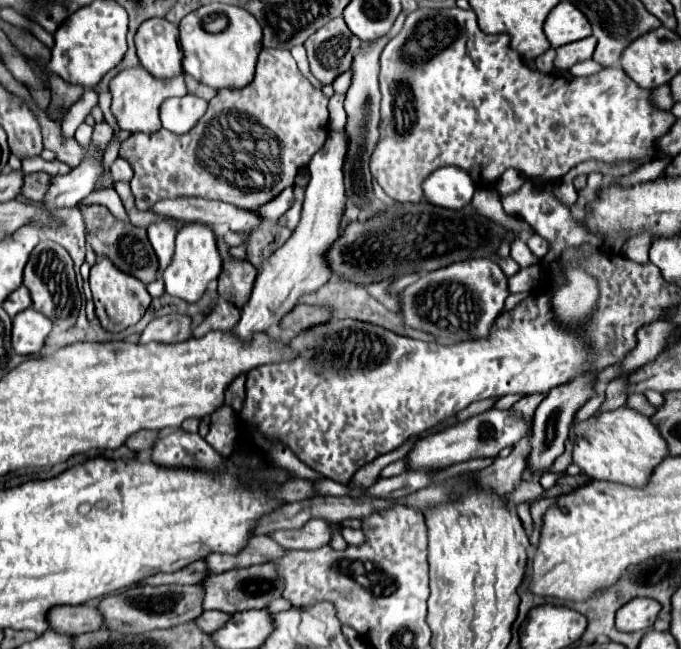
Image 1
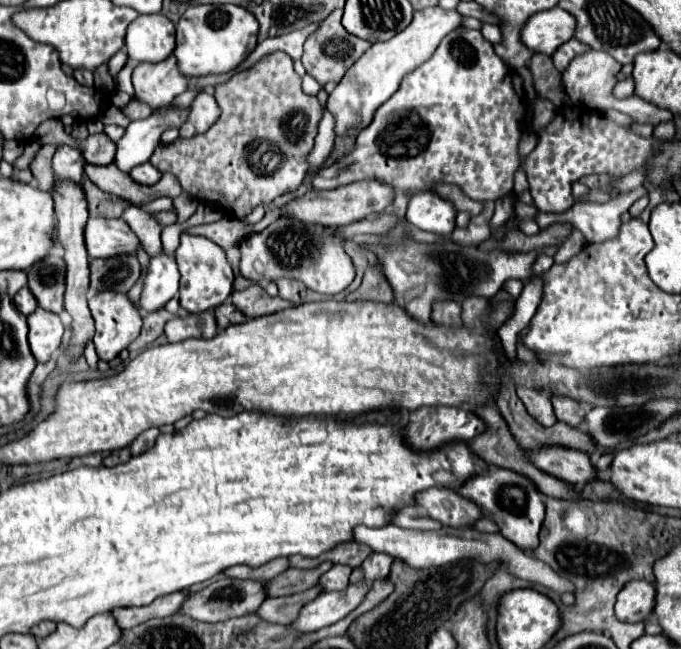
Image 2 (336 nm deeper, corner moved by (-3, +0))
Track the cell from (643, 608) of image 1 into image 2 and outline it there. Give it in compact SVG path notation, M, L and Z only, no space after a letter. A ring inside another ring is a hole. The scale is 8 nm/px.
M633 581L633 585L621 589L615 603L615 615L619 621L625 623L647 621L651 619L653 605L655 605L655 587L647 581Z

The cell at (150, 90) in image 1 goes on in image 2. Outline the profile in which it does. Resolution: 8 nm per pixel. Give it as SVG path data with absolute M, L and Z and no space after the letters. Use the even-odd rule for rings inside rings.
M167 57L161 63L139 63L133 69L135 99L151 109L169 105L173 97L187 89L187 77L179 73L175 57Z

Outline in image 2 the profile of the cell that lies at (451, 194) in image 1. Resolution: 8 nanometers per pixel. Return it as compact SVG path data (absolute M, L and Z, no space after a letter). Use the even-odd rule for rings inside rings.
M423 191L411 197L405 217L417 229L449 237L455 229L457 209L449 199L443 199L433 191Z

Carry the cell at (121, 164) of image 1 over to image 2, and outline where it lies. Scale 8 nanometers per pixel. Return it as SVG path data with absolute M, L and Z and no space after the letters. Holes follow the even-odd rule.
M149 163L133 167L129 171L129 175L133 177L133 181L139 181L141 185L155 185L161 179L161 173L153 165L149 165Z

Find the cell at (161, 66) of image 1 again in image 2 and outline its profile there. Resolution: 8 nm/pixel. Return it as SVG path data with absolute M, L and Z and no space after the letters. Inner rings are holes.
M161 13L139 15L127 29L125 47L135 63L159 63L175 49L175 25Z

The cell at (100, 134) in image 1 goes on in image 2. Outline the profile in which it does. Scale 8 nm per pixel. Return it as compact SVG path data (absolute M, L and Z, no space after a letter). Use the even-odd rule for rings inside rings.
M105 133L89 135L85 141L75 141L73 137L67 137L65 143L83 149L85 161L93 165L109 165L115 157L115 143Z

